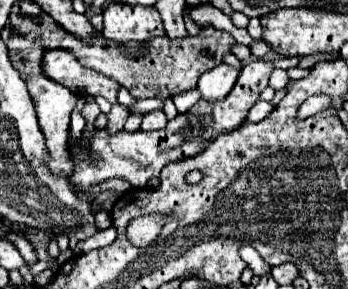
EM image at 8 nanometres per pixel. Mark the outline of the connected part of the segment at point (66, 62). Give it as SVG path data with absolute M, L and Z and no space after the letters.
M50 49L50 51L46 51L42 63L44 63L44 71L46 71L46 75L50 75L50 79L62 83L64 87L70 87L70 91L74 91L78 97L102 95L110 103L116 103L120 85L106 79L102 73L96 73L96 71L80 65L80 61L74 57L72 51Z

